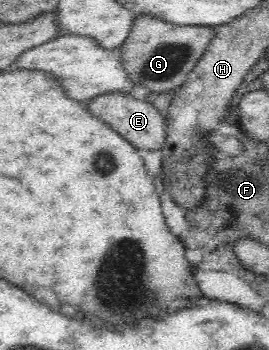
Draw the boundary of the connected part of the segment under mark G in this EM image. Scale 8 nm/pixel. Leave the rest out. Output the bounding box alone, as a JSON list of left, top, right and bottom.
[118,16,214,97]

